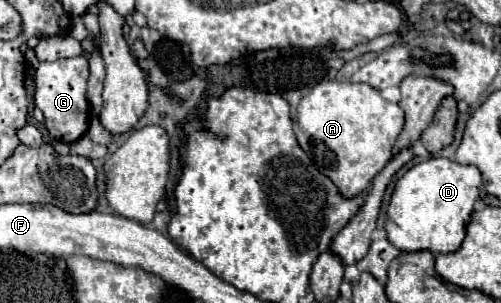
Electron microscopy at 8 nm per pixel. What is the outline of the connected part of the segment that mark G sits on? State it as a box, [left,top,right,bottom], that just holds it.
[36,57,90,143]

